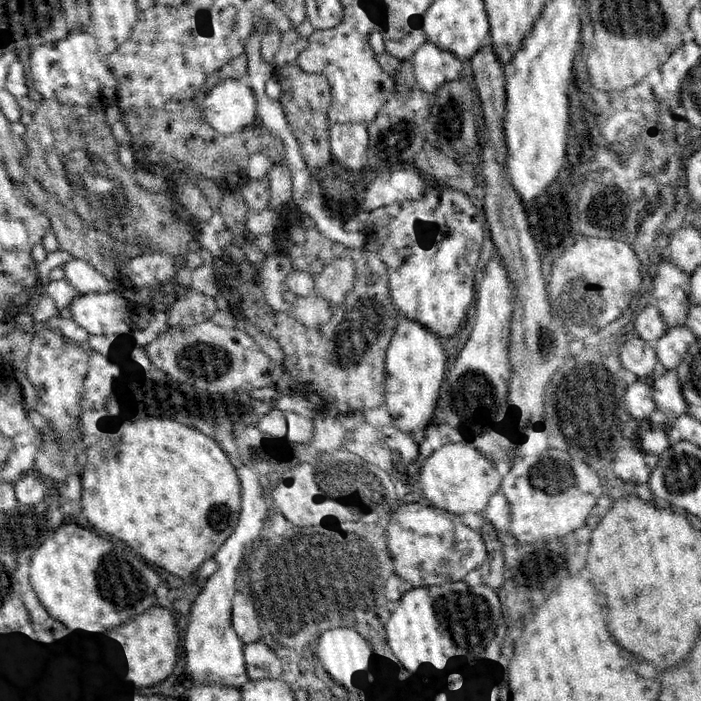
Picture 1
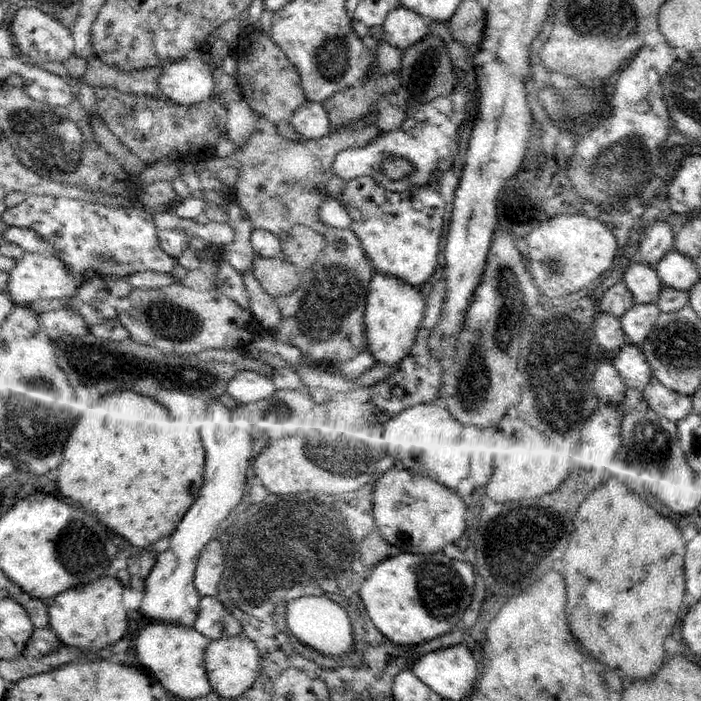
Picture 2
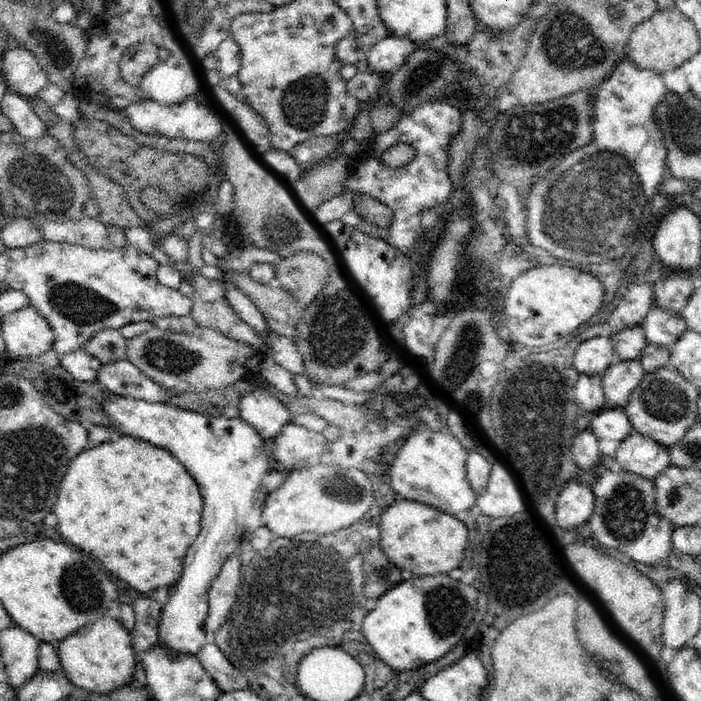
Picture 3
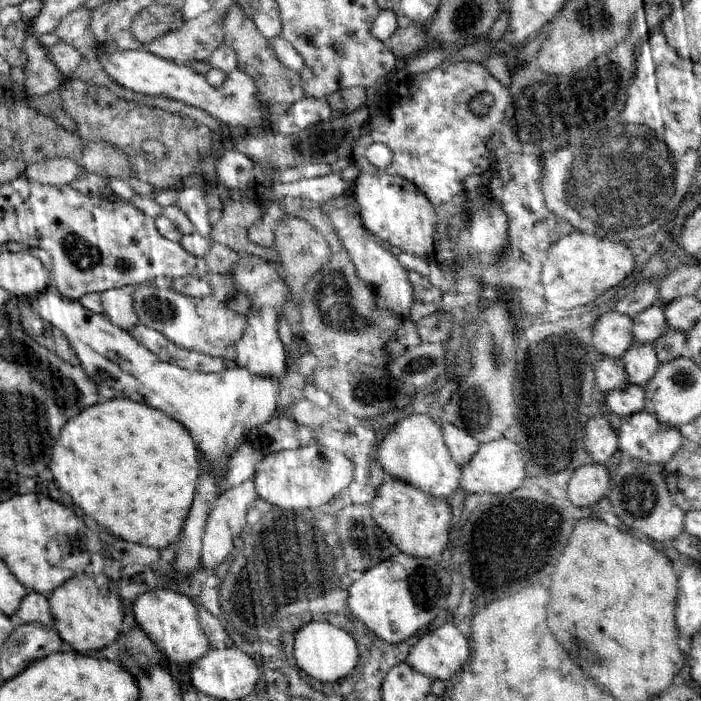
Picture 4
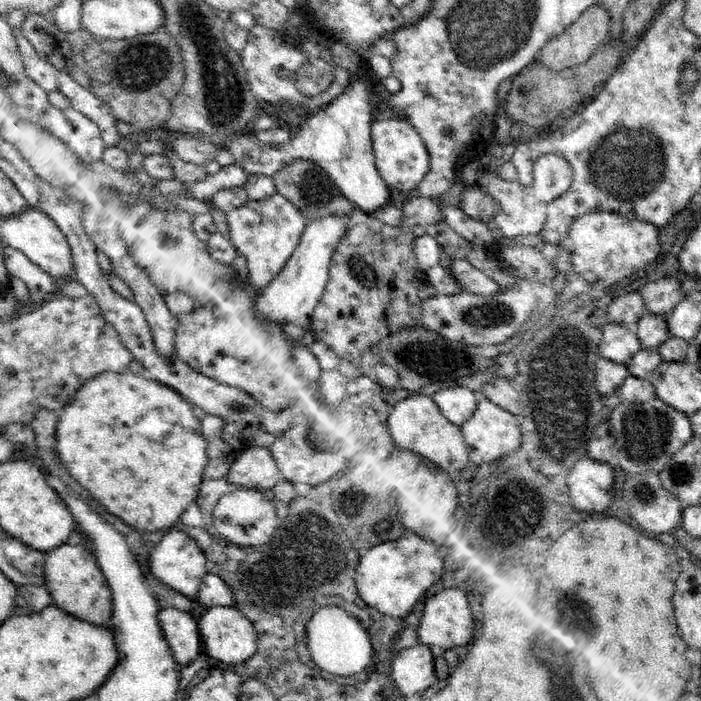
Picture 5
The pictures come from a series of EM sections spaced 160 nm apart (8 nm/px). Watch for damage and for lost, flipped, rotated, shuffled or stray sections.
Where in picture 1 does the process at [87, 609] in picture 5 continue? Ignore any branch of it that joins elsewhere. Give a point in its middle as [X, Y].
[144, 652]

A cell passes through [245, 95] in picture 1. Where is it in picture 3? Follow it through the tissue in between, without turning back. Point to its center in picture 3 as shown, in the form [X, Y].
[189, 120]

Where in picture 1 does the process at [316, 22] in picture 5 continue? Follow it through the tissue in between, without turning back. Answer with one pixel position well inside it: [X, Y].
[358, 86]

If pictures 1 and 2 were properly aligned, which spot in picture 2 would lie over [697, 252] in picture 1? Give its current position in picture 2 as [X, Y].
[667, 226]

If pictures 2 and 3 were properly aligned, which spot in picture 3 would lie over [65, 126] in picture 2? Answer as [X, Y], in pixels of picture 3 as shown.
[59, 169]

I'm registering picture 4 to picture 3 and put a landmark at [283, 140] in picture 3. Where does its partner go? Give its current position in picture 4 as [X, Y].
[319, 90]

